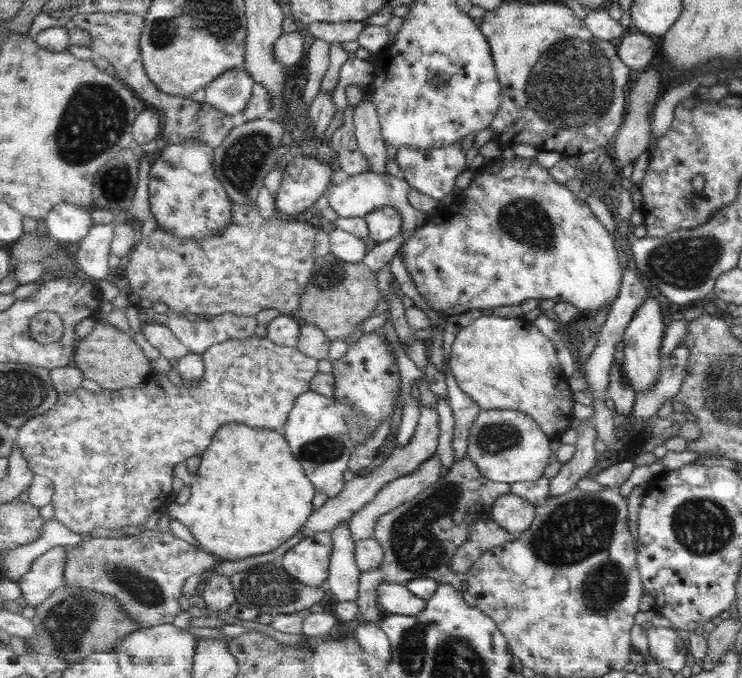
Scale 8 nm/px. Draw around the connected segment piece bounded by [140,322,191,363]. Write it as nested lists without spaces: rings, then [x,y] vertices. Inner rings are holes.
[[[155,322],[147,323],[140,329],[146,340],[152,346],[159,349],[161,355],[172,363],[191,354],[191,349],[181,343],[179,339],[175,337],[174,332],[166,325]]]

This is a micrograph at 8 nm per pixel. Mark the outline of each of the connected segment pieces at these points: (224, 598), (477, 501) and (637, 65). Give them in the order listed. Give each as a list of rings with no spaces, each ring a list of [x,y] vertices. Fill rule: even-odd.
[[[210,575],[201,597],[206,603],[208,614],[228,612],[237,602],[232,579],[224,575]]]
[[[466,454],[461,461],[455,462],[451,471],[446,472],[443,480],[432,490],[425,490],[379,518],[373,537],[385,549],[385,560],[380,566],[384,580],[405,585],[416,578],[433,578],[438,583],[465,590],[465,577],[452,569],[451,559],[456,548],[468,540],[470,524],[476,520],[491,519],[492,506],[497,498],[510,492],[509,483],[487,479]]]
[[[640,31],[636,33],[627,32],[621,38],[618,53],[627,66],[641,72],[647,70],[649,64],[653,62],[653,58],[657,54],[657,46],[656,39],[645,33]]]

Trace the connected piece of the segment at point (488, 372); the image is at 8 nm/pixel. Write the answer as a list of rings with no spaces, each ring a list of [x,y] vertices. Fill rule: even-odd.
[[[483,315],[475,319],[456,335],[450,366],[460,388],[482,410],[517,410],[532,415],[552,440],[575,420],[573,392],[559,366],[557,348],[524,316]]]

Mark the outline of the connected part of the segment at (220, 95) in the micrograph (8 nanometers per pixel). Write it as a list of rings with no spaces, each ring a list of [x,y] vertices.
[[[243,67],[233,68],[210,82],[202,91],[201,98],[225,114],[242,114],[253,96],[256,80]]]

